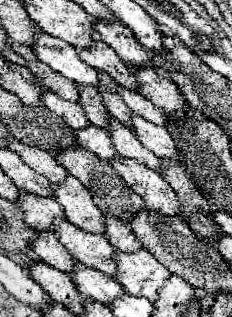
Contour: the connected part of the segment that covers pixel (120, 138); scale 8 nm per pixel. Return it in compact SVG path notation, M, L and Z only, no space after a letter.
M112 120L110 122L110 136L114 142L114 148L118 150L120 156L132 158L136 162L146 164L148 168L152 168L154 172L162 172L162 162L158 156L154 156L154 152L150 152L148 148L142 148L142 142L120 122Z

